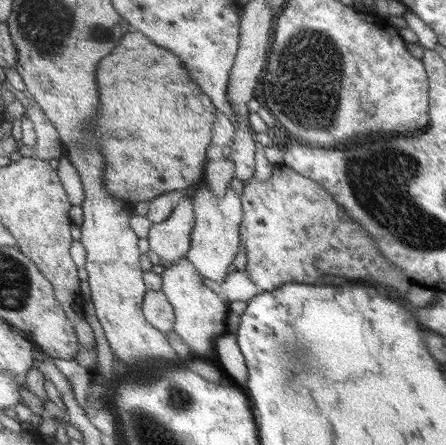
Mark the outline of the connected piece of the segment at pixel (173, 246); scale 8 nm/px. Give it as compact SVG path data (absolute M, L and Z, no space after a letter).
M187 193L164 221L153 225L148 234L149 249L160 256L164 267L186 256L194 229L193 200Z

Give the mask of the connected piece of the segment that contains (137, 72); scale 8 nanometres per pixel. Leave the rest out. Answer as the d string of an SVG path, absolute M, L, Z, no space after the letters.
M138 31L128 34L120 48L100 64L100 94L104 96L104 108L100 108L92 130L96 130L104 144L101 152L107 164L108 190L114 196L134 206L172 190L188 189L202 178L206 148L212 140L214 120L218 119L216 106L211 97L190 80L178 56L158 48Z

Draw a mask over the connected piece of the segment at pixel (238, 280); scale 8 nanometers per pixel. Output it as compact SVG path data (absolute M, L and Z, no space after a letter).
M234 270L232 273L228 273L228 276L224 278L224 282L220 282L220 284L206 278L206 285L216 293L220 293L220 296L224 296L229 303L236 301L248 302L258 294L256 284L250 280L246 270Z

